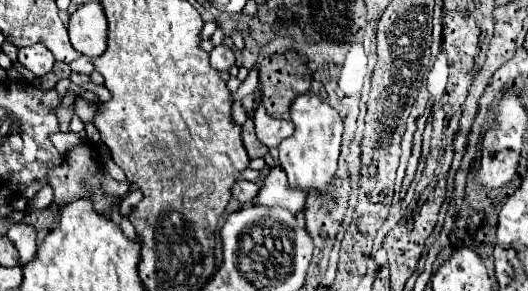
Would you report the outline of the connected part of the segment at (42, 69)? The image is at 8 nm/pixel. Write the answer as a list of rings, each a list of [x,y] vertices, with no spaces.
[[[36,44],[30,48],[20,48],[18,50],[18,62],[30,70],[36,76],[44,76],[52,70],[54,66],[54,54],[50,54],[50,50],[46,50],[46,46]]]

